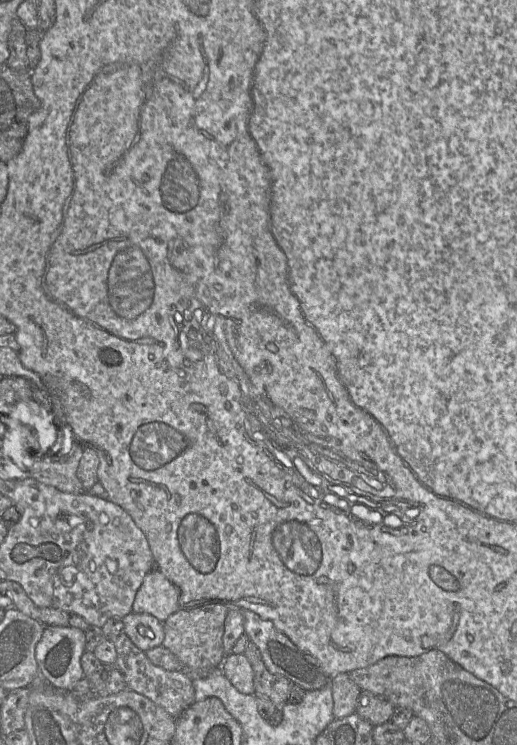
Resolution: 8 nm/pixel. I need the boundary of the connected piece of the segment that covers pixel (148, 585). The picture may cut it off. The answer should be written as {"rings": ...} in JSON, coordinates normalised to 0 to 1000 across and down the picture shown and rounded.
{"rings":[[[298,761],[261,799],[255,821],[288,823],[317,836],[346,816],[346,789]]]}

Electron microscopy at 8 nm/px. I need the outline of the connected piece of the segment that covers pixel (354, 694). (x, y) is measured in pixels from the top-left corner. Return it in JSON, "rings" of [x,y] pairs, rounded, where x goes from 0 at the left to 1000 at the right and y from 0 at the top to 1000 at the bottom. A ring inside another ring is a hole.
{"rings":[[[656,903],[638,911],[648,965],[665,964],[689,956],[696,922],[673,903]]]}

